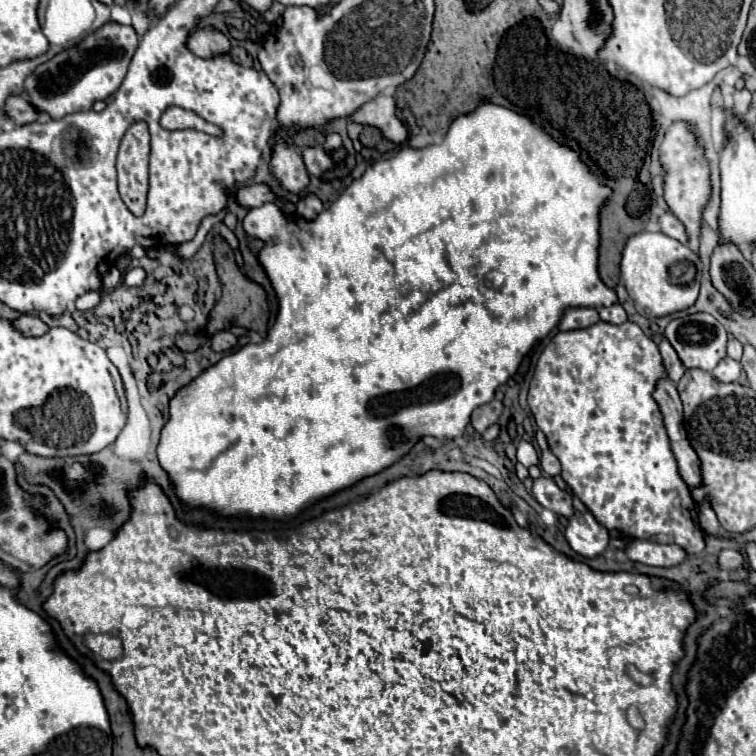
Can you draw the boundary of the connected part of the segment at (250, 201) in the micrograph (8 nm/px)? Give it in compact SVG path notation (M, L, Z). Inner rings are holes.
M250 184L250 186L236 190L234 200L236 200L236 204L240 204L244 208L256 208L266 202L276 202L274 194L264 184Z

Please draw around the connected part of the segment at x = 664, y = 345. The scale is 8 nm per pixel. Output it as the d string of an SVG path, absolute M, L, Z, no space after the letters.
M666 338L660 342L660 354L662 354L662 364L664 364L664 368L666 368L668 378L676 384L676 382L682 378L682 374L686 372L686 368L682 366L676 350L668 344Z

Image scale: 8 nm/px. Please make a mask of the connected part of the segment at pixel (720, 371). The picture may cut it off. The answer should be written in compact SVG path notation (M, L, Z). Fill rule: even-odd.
M724 358L720 360L720 364L714 368L714 378L720 380L720 382L736 382L738 376L740 376L742 368L740 368L740 362L732 360L732 358Z

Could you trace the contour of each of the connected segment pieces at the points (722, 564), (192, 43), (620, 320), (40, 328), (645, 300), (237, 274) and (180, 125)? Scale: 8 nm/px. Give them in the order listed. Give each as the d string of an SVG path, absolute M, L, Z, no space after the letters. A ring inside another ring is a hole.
M722 550L718 554L718 568L720 570L736 570L742 566L742 562L744 562L744 556L738 550Z
M206 26L206 28L196 30L192 36L188 36L186 46L190 48L192 54L196 54L200 58L212 58L214 54L230 50L228 38L220 30L216 30L214 26Z
M612 304L610 308L600 308L598 312L600 312L600 318L610 324L624 324L628 320L628 316L620 304Z
M24 314L16 320L16 326L20 328L20 332L24 336L44 336L50 328L38 318L38 316L30 316L30 314Z
M662 232L634 234L624 246L620 262L620 280L628 290L628 296L634 300L638 314L646 318L660 318L690 308L698 298L700 278L700 258L686 244Z
M216 236L214 240L214 262L216 262L216 272L218 278L222 282L222 302L216 302L210 314L210 324L208 324L208 332L220 332L220 330L228 330L230 326L242 326L242 328L250 328L256 332L266 334L268 330L268 318L270 318L270 304L268 304L268 296L264 292L262 286L258 286L256 282L248 280L236 266L234 260L234 252L230 248L230 244ZM224 300L236 300L236 302L224 302Z
M168 108L164 112L164 116L160 118L160 126L166 128L166 130L200 130L200 132L206 132L210 136L216 136L220 138L222 136L222 130L206 120L202 120L200 116L196 116L194 112L190 110L184 110L184 108Z

